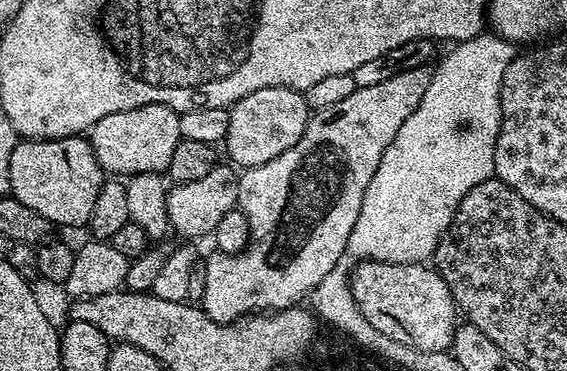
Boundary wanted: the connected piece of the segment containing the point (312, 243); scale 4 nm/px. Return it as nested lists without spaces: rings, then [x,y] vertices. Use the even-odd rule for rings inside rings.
[[[431,68],[403,69],[391,73],[386,79],[382,79],[382,83],[378,83],[374,87],[357,87],[354,95],[342,99],[342,103],[336,103],[330,108],[317,110],[309,118],[306,131],[303,132],[301,139],[294,147],[290,147],[290,150],[284,151],[282,155],[270,160],[269,163],[241,172],[241,175],[237,178],[236,203],[250,222],[250,243],[237,257],[212,251],[209,252],[208,262],[203,262],[202,268],[206,271],[206,287],[202,291],[202,297],[204,297],[202,308],[208,317],[215,321],[227,323],[237,321],[239,317],[245,315],[255,314],[257,311],[293,308],[297,303],[303,302],[300,300],[303,297],[305,300],[316,285],[322,283],[322,279],[326,275],[330,275],[332,269],[341,264],[344,257],[344,248],[350,239],[350,231],[354,227],[354,223],[358,219],[358,211],[362,207],[362,195],[366,195],[366,187],[370,183],[370,179],[374,179],[374,171],[378,171],[378,163],[382,159],[386,147],[390,147],[394,135],[398,135],[398,131],[402,131],[402,123],[406,123],[406,119],[410,119],[410,115],[414,115],[418,103],[422,103],[422,95],[426,95],[426,87],[430,87],[430,79],[433,74]]]

